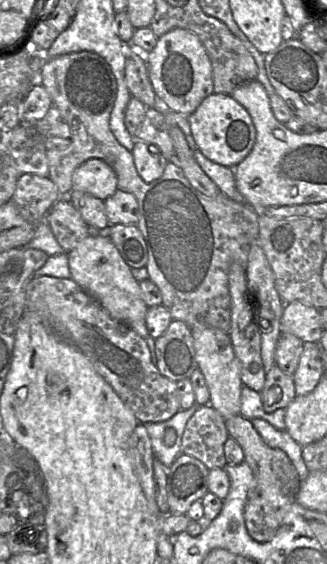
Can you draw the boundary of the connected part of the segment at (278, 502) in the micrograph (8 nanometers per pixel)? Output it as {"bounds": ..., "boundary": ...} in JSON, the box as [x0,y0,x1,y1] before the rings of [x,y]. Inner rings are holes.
{"bounds":[225,415,301,542],"boundary":[[[236,415],[225,419],[229,437],[235,439],[243,450],[244,461],[251,467],[256,480],[245,505],[244,520],[249,535],[257,542],[268,542],[277,533],[282,520],[295,501],[301,479],[288,455],[268,446],[248,419]]]}

